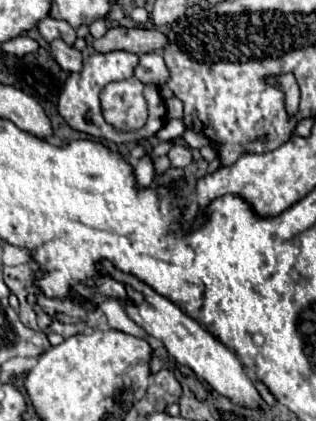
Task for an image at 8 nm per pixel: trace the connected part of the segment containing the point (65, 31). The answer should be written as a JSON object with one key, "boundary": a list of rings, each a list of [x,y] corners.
{"boundary":[[[43,18],[43,20],[39,20],[37,22],[37,30],[39,30],[39,34],[47,40],[47,42],[51,42],[51,40],[55,40],[55,38],[61,38],[63,42],[67,42],[69,46],[73,46],[73,42],[75,42],[75,28],[71,28],[67,22],[63,22],[63,20],[53,20],[53,18]]]}

